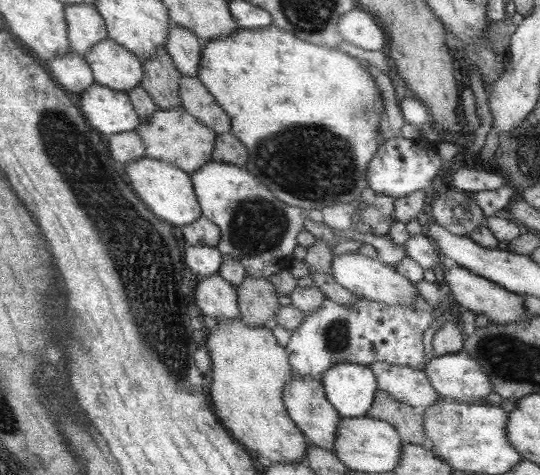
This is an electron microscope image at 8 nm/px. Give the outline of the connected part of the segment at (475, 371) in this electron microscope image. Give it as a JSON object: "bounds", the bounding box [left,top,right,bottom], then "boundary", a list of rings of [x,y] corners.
{"bounds":[425,352,498,403],"boundary":[[[465,352],[433,356],[425,372],[442,397],[467,403],[486,403],[490,392],[498,392],[493,388],[489,374]]]}

